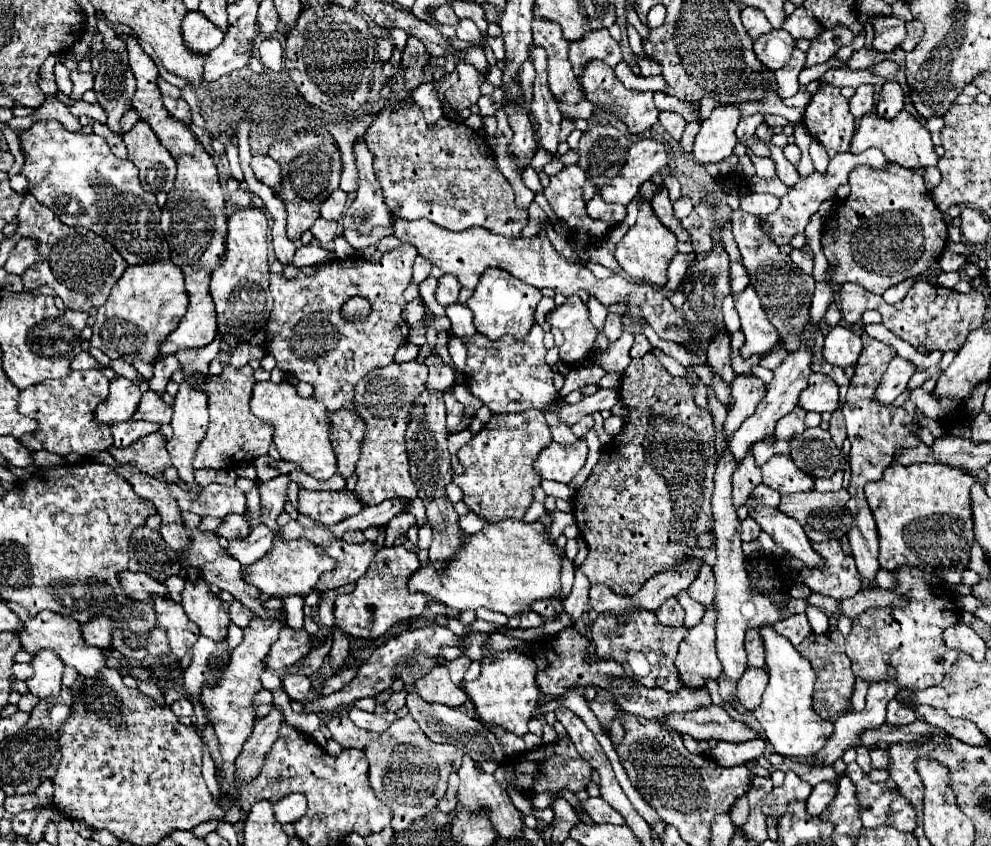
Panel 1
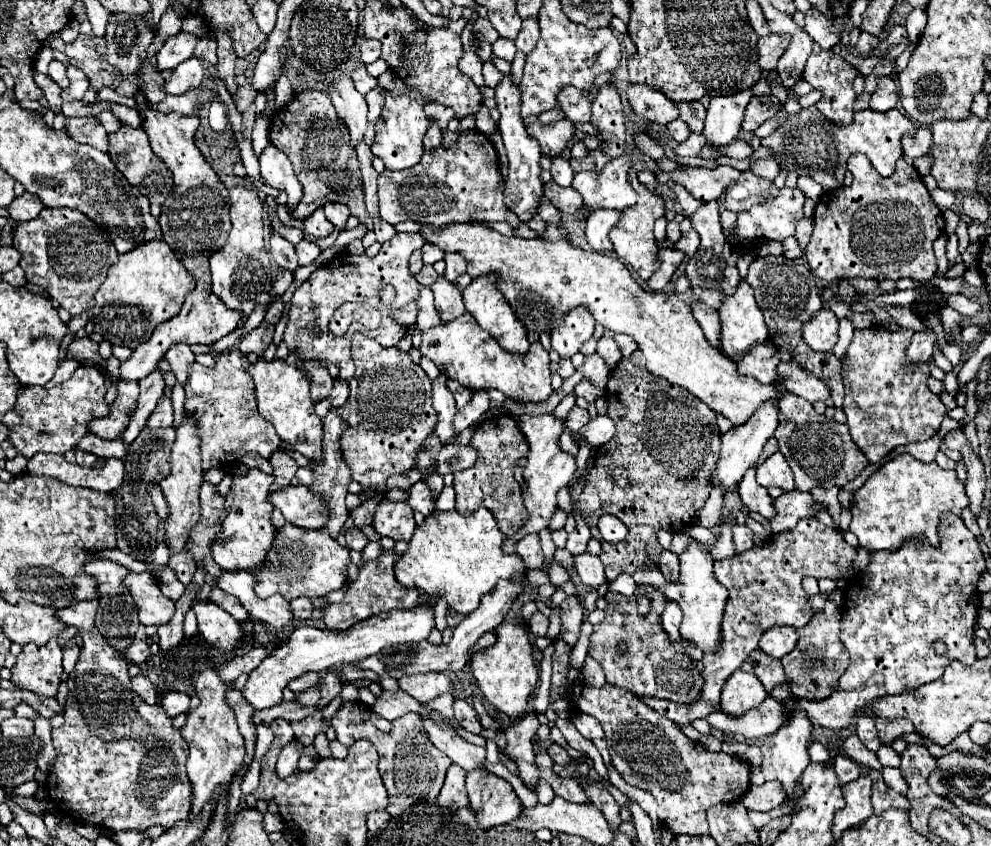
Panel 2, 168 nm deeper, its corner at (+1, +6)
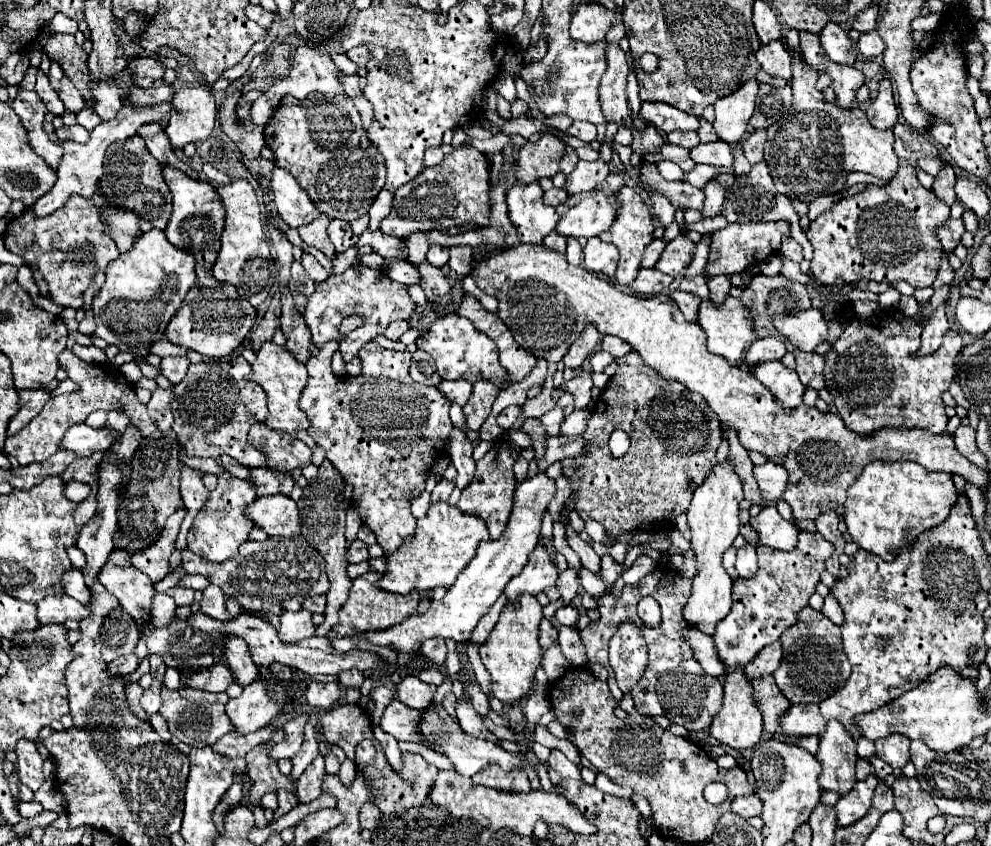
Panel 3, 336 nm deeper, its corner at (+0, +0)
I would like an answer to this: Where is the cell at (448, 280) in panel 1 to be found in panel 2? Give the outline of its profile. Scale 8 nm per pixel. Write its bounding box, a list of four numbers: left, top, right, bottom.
[444,253,466,283]

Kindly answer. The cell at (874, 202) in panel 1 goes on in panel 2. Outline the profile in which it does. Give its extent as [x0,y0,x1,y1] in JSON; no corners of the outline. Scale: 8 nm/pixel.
[806,153,944,281]

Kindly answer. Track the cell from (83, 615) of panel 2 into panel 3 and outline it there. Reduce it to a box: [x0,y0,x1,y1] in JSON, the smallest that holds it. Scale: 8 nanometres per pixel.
[37,595,89,625]

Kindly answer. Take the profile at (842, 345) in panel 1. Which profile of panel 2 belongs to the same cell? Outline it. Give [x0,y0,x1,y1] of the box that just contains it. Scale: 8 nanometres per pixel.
[802,309,838,351]

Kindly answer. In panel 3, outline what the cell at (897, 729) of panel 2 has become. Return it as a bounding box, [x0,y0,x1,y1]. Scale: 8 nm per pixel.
[875,735,911,769]

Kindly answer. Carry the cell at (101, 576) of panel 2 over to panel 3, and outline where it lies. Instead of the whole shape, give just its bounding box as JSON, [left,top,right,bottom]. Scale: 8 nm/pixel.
[63,569,91,605]

